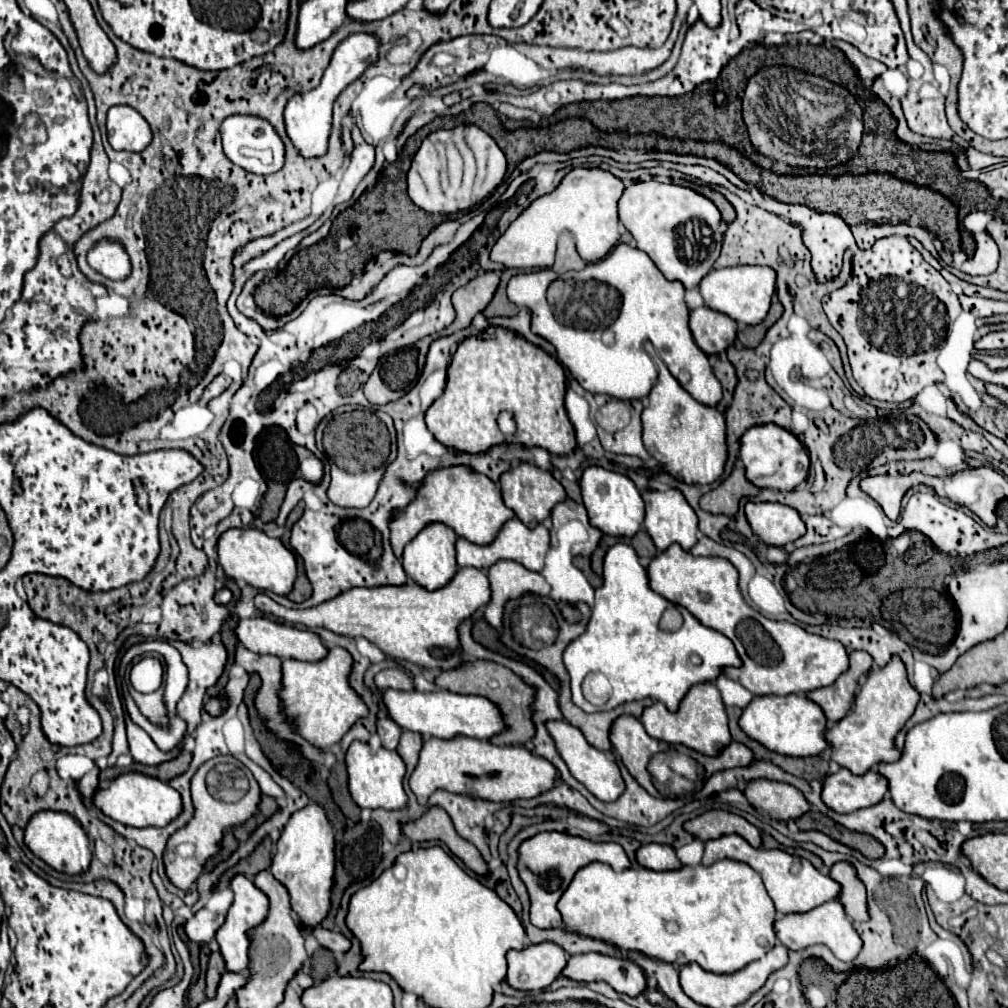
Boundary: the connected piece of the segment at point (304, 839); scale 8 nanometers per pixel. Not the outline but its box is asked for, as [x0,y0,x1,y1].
[271,802,335,930]

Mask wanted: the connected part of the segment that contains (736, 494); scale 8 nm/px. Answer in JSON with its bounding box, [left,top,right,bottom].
[701,466,759,516]

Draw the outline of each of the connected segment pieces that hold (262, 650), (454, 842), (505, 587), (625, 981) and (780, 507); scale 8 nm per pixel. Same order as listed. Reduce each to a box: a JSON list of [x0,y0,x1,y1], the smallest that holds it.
[[237,616,327,662],[403,806,489,876],[485,560,551,628],[563,952,647,998],[745,502,807,546]]

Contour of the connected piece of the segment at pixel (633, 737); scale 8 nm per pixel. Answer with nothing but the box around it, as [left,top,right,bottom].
[611,716,667,796]

